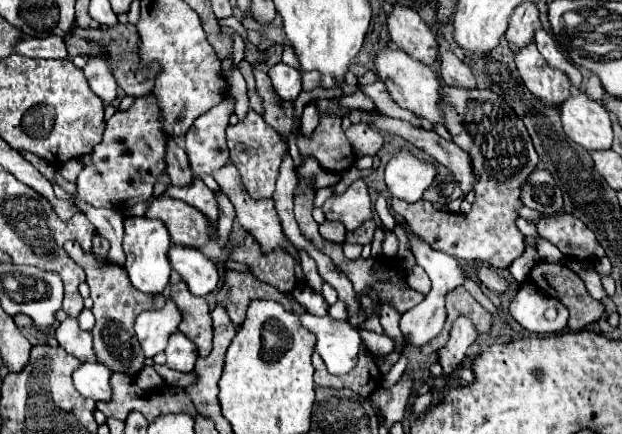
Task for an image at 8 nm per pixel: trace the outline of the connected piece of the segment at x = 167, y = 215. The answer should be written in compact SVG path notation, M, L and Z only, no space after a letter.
M154 197L146 217L160 219L170 231L172 243L186 247L204 247L210 241L218 241L216 223L212 225L198 209L172 197Z

